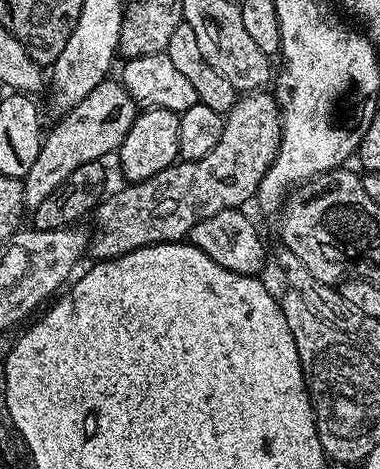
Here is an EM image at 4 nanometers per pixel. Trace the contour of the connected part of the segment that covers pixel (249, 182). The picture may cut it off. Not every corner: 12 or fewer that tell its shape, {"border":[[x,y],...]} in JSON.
{"border":[[282,124],[232,127],[128,201],[93,211],[104,261],[179,243],[258,194]]}

